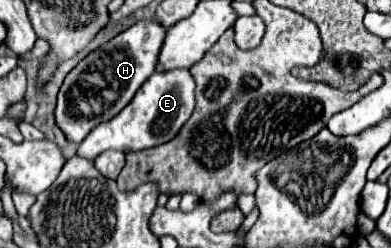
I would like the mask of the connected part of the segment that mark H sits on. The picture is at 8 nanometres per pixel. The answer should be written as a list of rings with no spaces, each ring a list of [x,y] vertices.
[[[140,20],[78,62],[78,66],[66,76],[56,106],[56,122],[70,142],[82,142],[92,128],[112,120],[130,104],[136,90],[156,72],[164,36],[166,28],[158,20]]]

